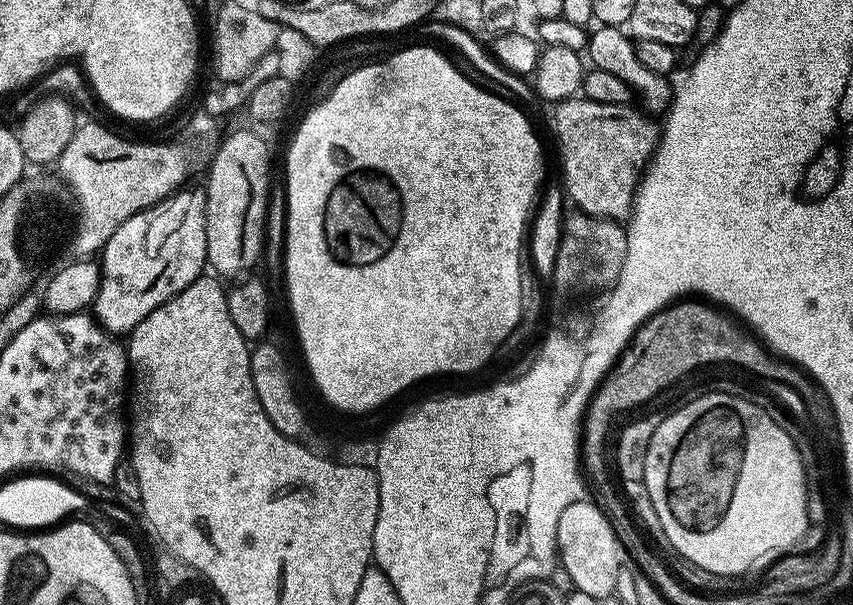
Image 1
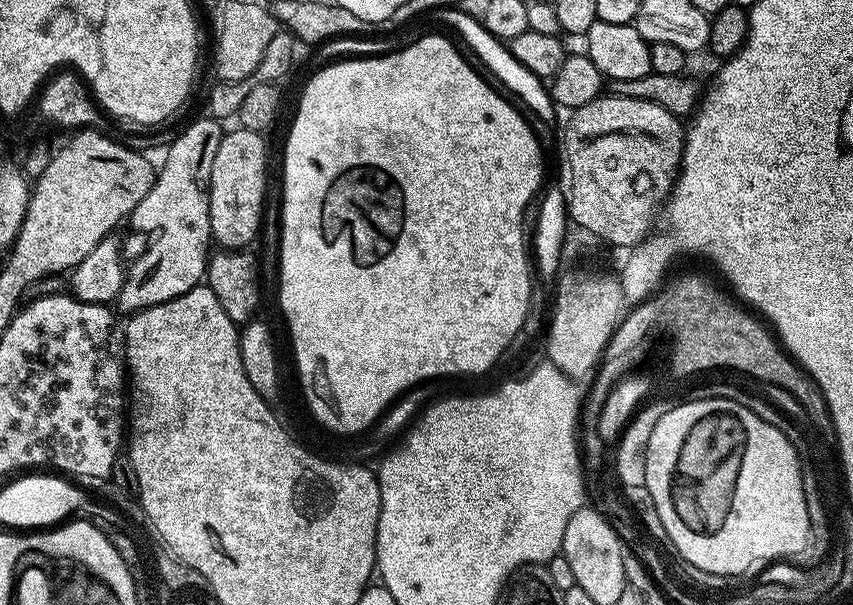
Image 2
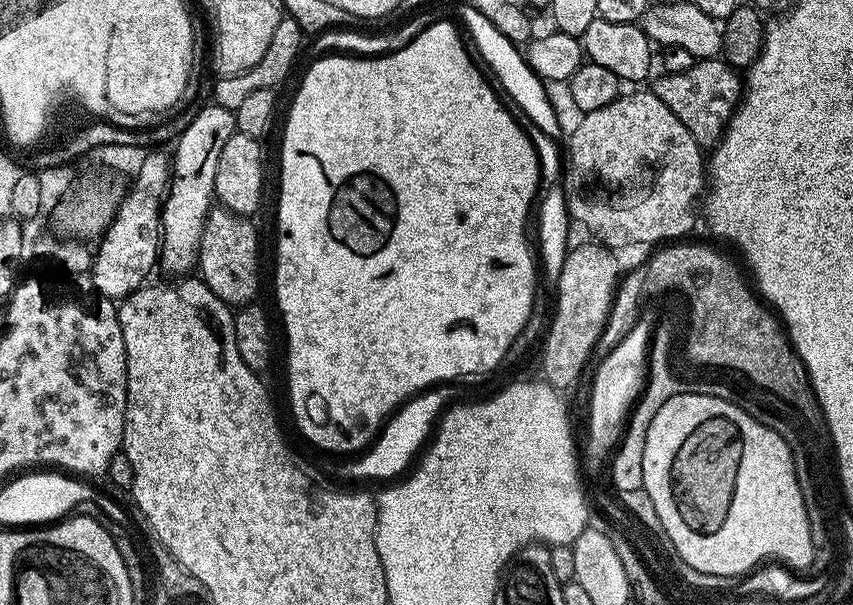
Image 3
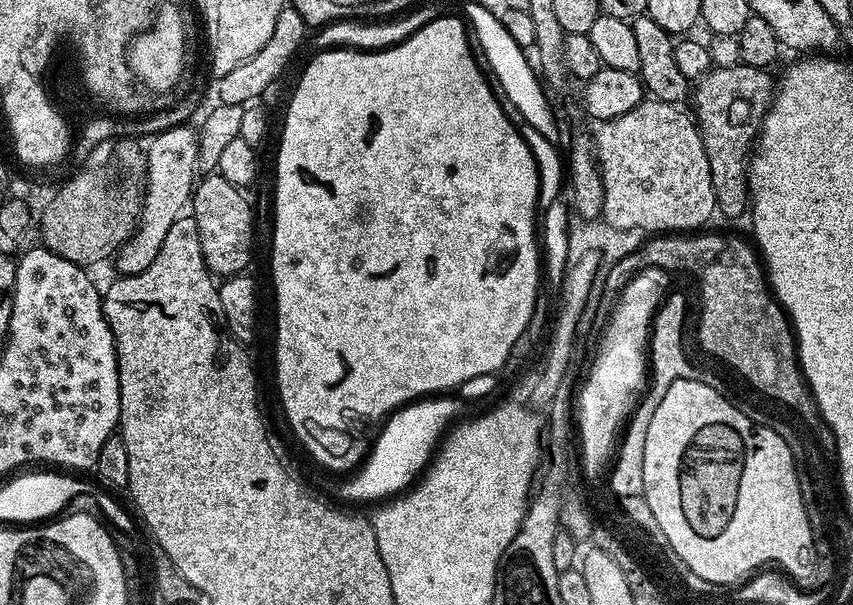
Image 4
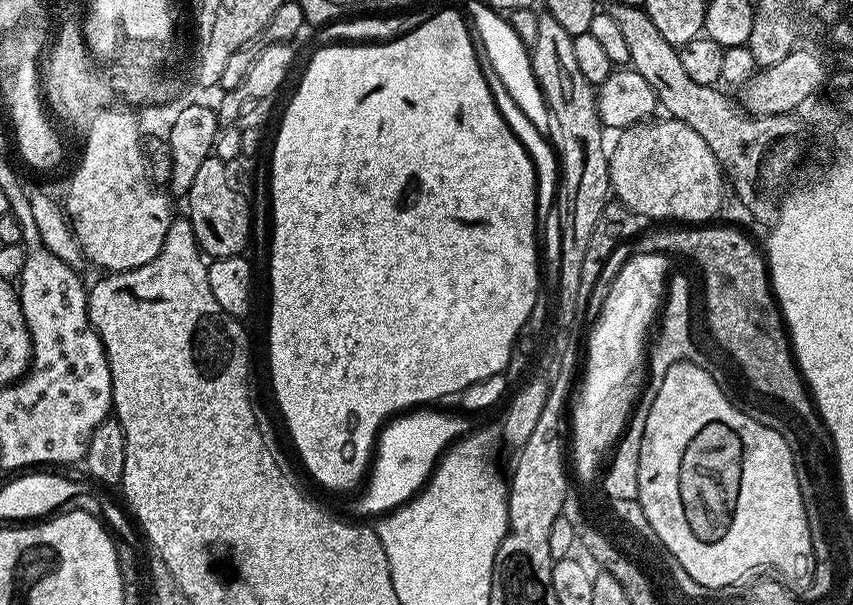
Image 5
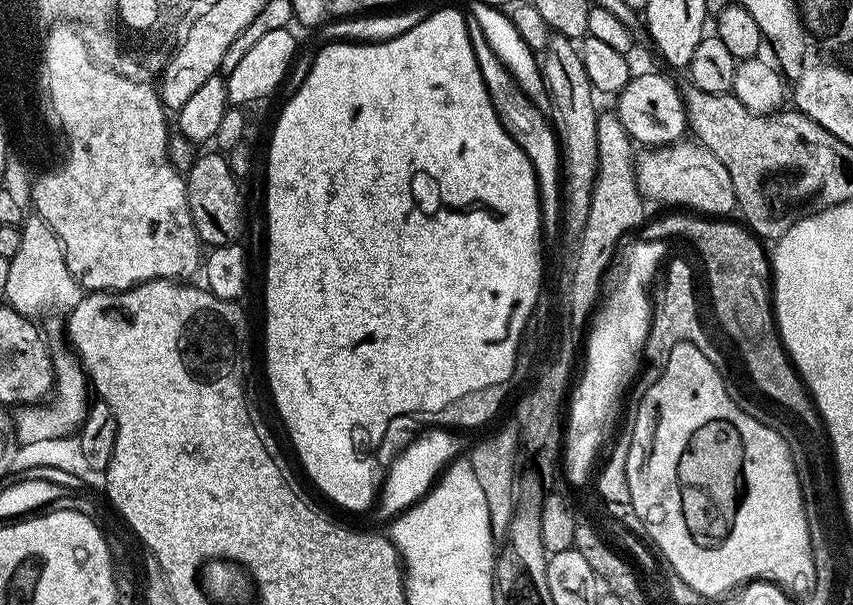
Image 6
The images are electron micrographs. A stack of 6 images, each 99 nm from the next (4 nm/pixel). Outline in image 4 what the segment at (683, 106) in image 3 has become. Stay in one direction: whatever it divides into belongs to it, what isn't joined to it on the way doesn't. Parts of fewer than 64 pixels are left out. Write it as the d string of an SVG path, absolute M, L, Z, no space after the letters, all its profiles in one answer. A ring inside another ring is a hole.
M744 63L725 68L713 67L711 72L695 81L691 89L691 111L704 143L706 162L710 162L710 182L719 215L740 216L749 211L748 161L760 123L772 104L774 76L770 73Z

